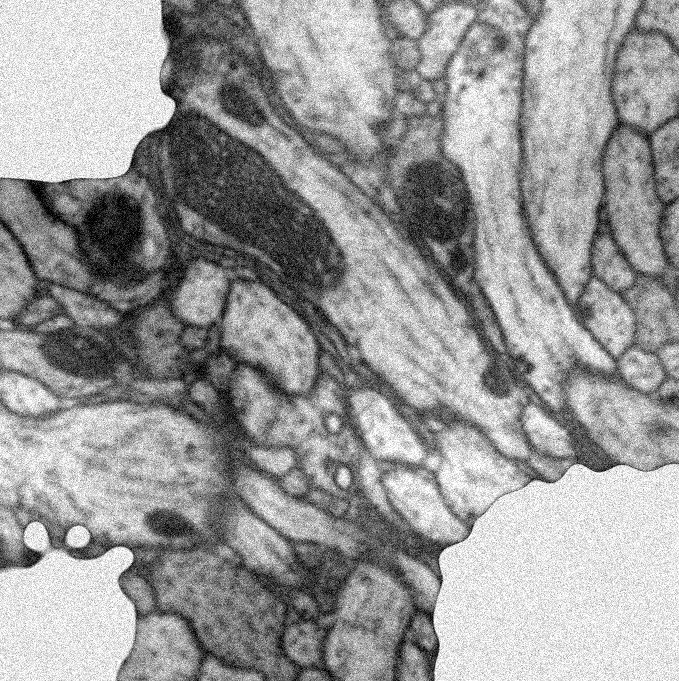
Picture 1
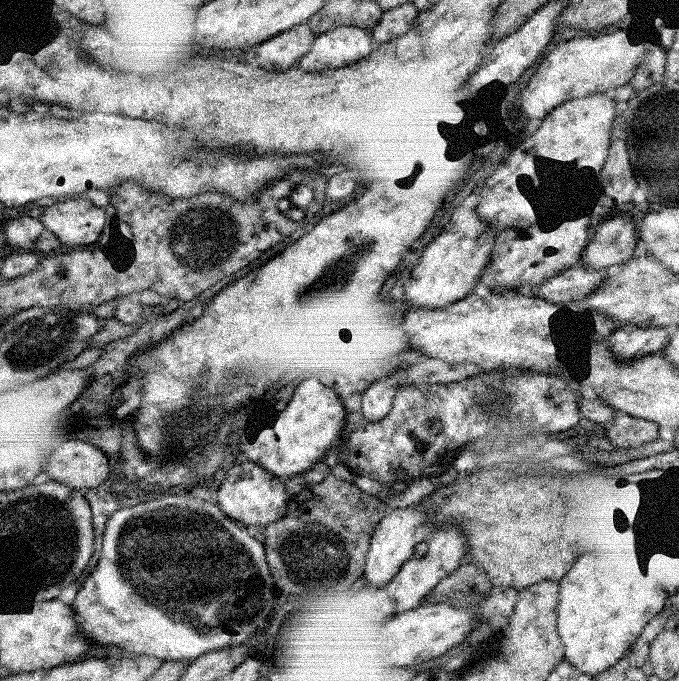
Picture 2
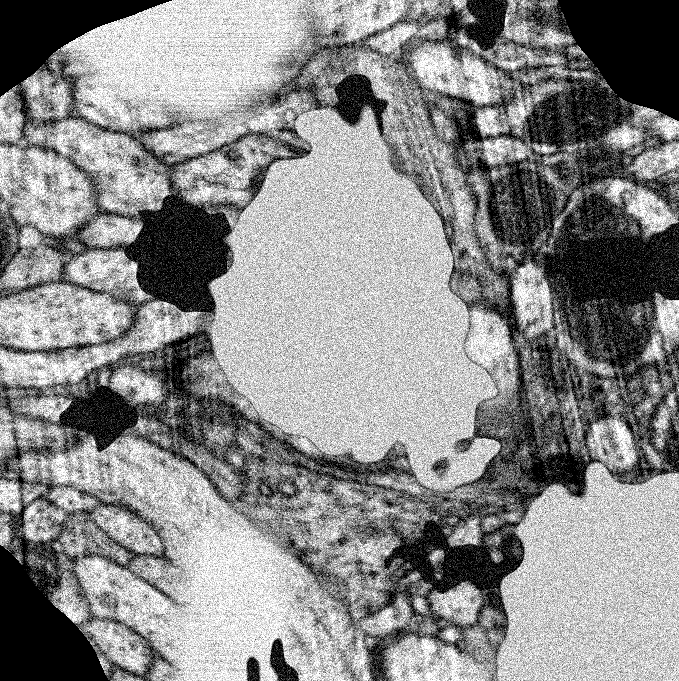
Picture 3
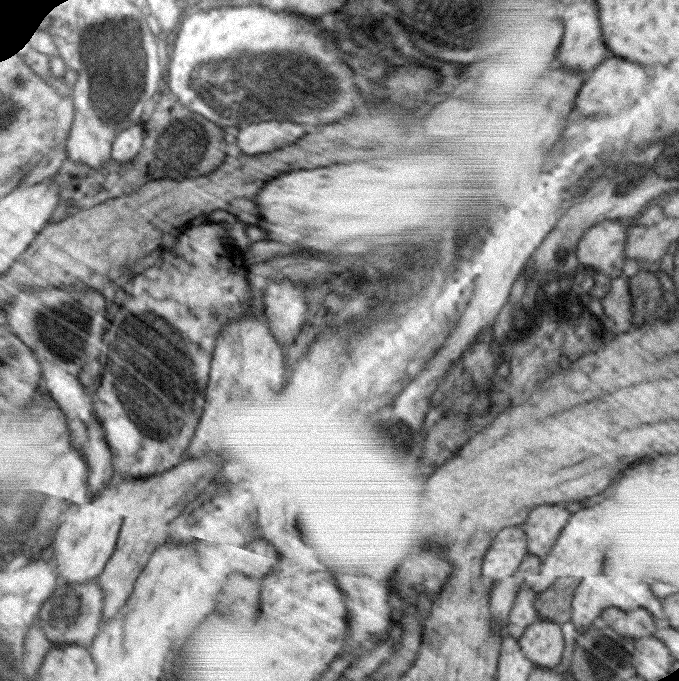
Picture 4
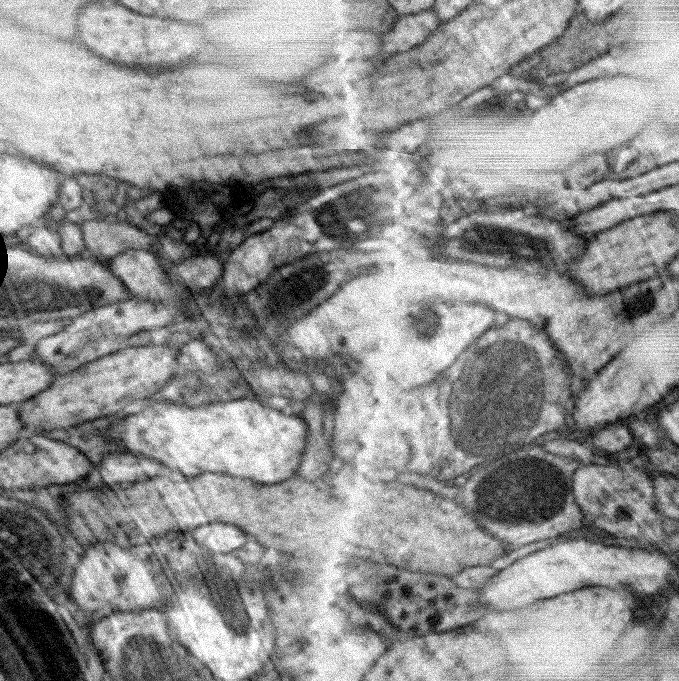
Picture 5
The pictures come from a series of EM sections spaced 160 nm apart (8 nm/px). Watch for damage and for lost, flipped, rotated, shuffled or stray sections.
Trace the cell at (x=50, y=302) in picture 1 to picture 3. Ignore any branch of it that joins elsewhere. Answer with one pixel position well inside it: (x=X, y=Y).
(x=660, y=160)

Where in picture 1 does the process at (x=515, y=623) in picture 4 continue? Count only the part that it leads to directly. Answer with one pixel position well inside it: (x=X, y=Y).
(x=642, y=371)

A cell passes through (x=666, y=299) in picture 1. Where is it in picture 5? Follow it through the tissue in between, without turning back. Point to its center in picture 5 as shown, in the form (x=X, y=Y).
(x=373, y=13)

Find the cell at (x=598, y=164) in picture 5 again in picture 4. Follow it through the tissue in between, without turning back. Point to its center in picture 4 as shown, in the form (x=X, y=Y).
(x=237, y=601)

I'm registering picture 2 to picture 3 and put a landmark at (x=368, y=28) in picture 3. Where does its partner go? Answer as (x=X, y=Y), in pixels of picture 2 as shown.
(x=557, y=595)

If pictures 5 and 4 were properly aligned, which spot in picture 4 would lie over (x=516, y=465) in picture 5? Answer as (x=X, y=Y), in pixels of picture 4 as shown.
(x=92, y=332)

